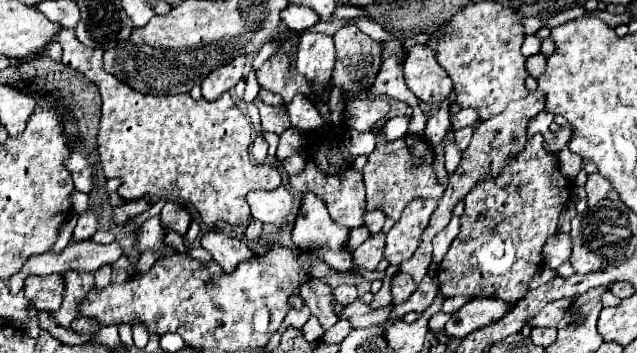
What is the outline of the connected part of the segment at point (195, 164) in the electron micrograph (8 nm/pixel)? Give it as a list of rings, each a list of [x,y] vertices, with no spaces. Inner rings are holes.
[[[62,29],[58,33],[58,41],[64,47],[62,63],[82,71],[90,81],[94,81],[102,93],[102,123],[98,131],[98,151],[102,157],[102,167],[106,177],[118,177],[124,181],[124,185],[118,189],[118,193],[128,199],[136,201],[144,195],[156,195],[168,201],[188,201],[204,221],[206,227],[214,227],[216,221],[226,221],[230,225],[248,225],[251,210],[246,203],[246,193],[252,189],[276,189],[282,183],[282,177],[276,167],[270,165],[258,165],[252,159],[250,149],[238,149],[238,147],[250,147],[252,143],[252,125],[248,117],[236,107],[230,93],[224,93],[218,101],[204,101],[204,99],[192,99],[188,93],[182,95],[168,95],[168,97],[154,97],[154,95],[142,95],[134,89],[130,89],[126,83],[114,79],[102,69],[102,49],[92,49],[82,45],[74,29]]]

